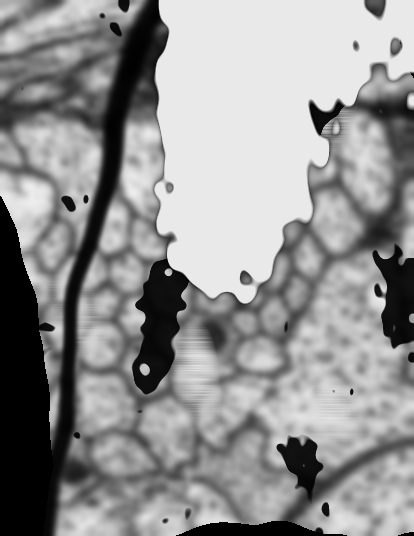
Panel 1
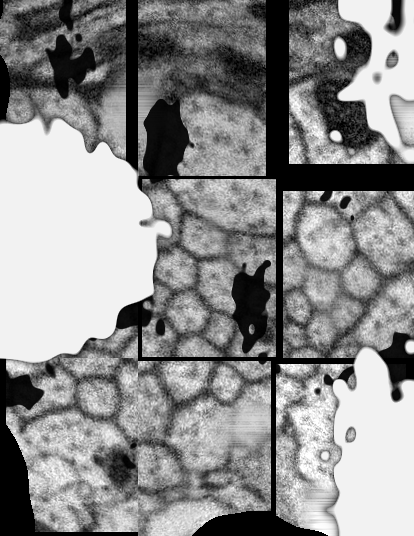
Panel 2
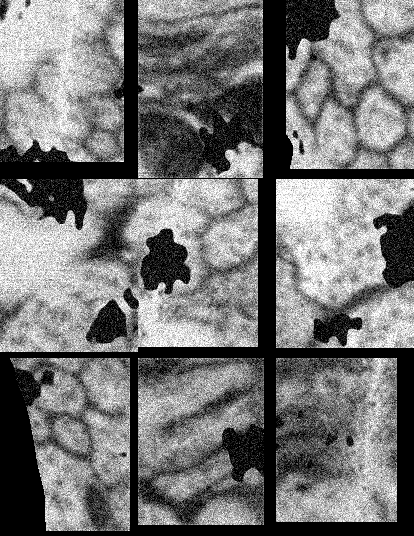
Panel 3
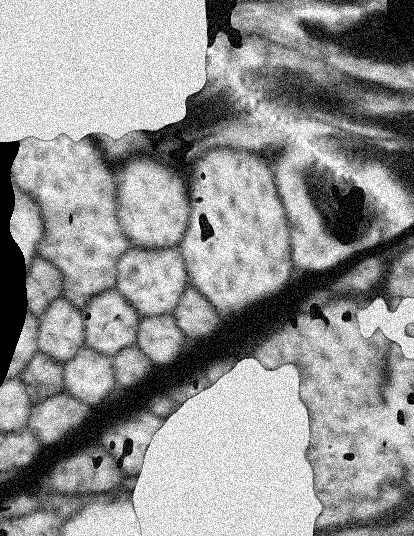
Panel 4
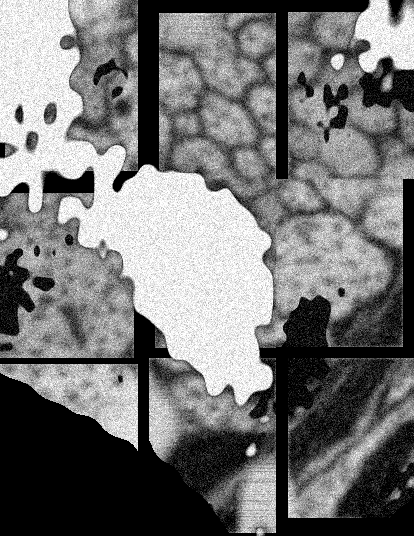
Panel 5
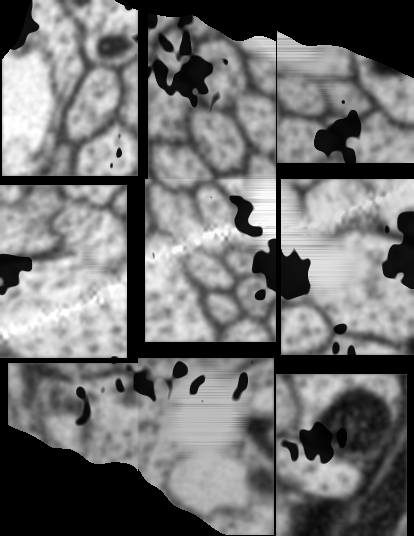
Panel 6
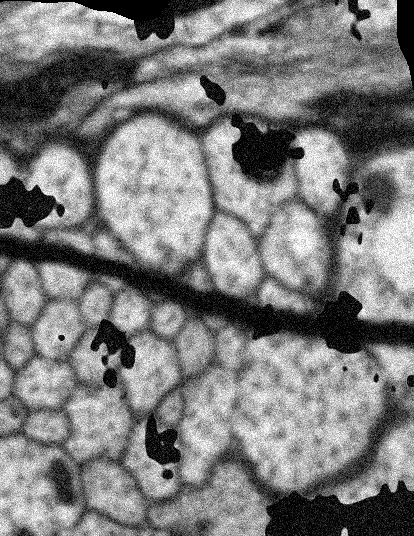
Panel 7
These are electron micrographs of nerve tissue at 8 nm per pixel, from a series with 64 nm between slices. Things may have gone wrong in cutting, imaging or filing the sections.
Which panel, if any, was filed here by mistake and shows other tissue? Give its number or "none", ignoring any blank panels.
none

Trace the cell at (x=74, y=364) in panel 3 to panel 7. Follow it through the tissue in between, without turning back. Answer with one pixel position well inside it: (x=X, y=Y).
(x=59, y=329)

